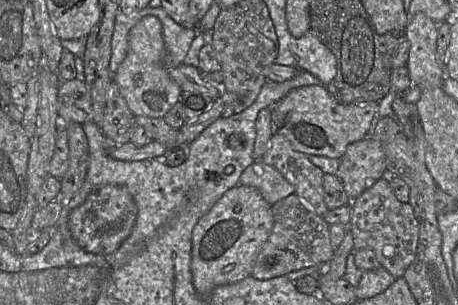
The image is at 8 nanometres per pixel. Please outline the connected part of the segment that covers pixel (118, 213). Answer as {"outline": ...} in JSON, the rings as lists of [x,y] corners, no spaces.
{"outline":[[[104,185],[93,190],[86,200],[68,215],[68,227],[77,244],[94,254],[115,252],[131,234],[138,214],[137,205],[124,186]]]}

